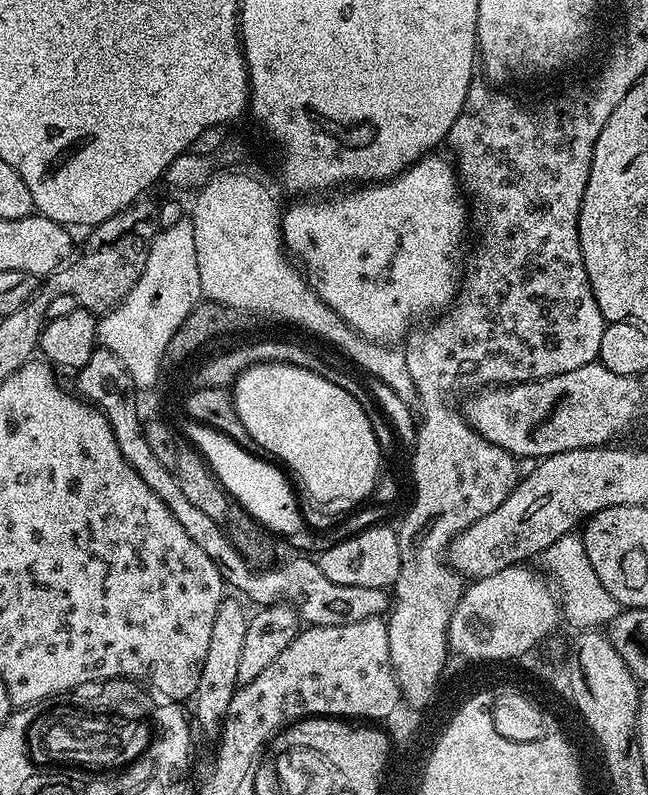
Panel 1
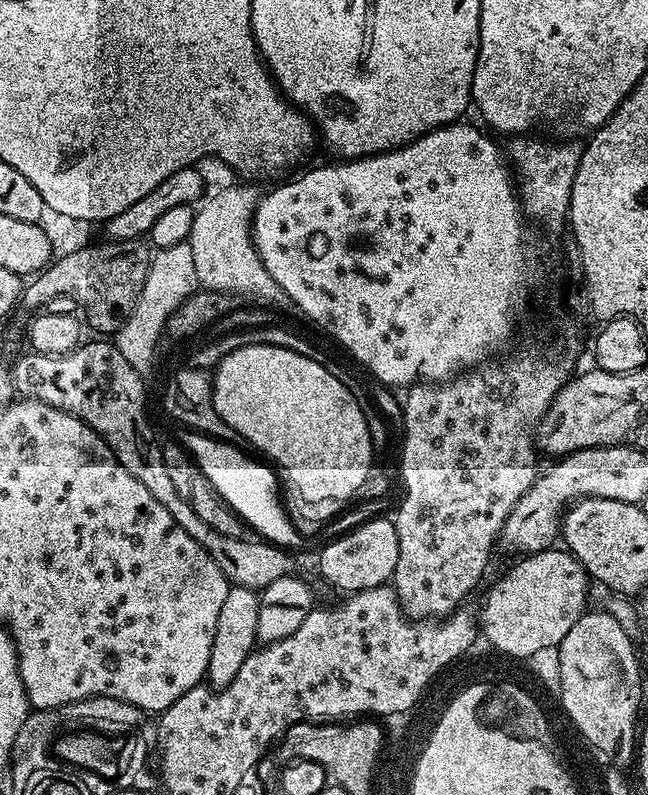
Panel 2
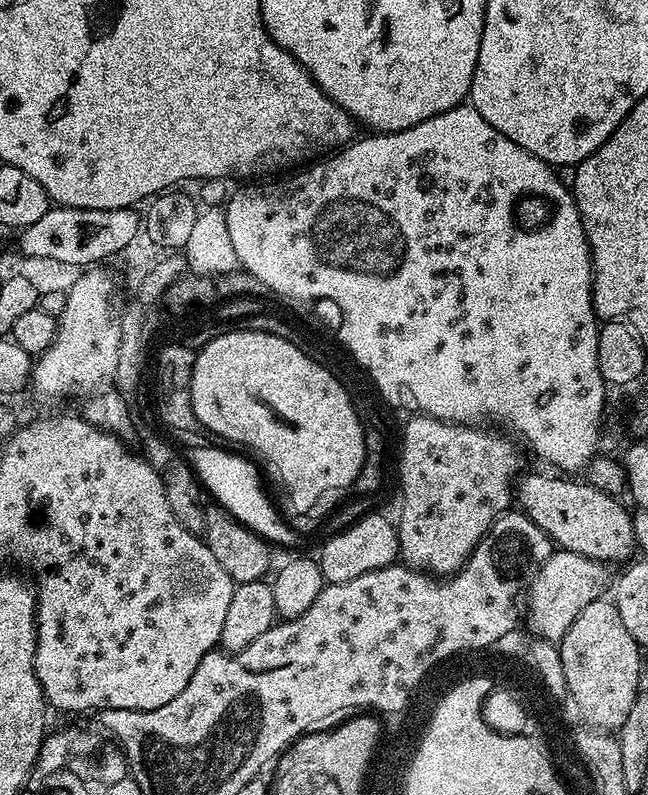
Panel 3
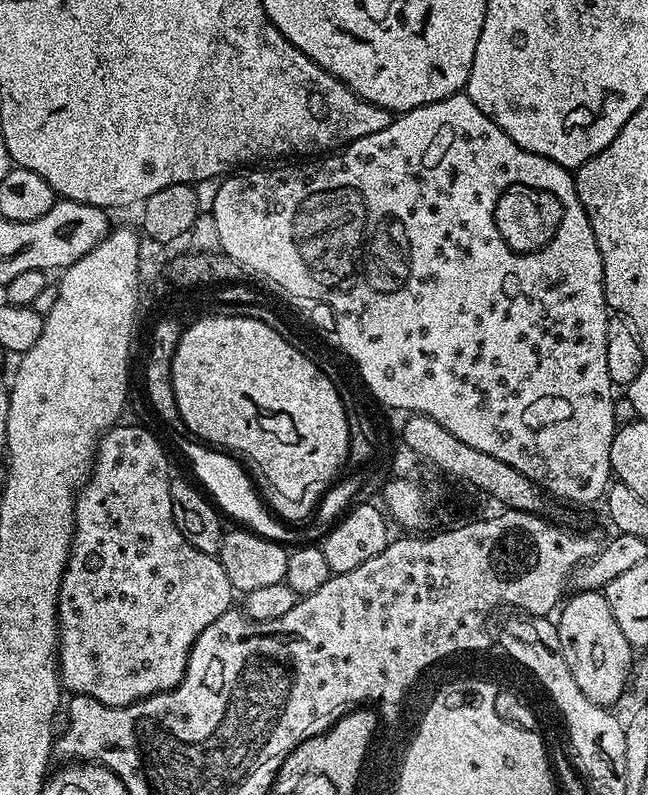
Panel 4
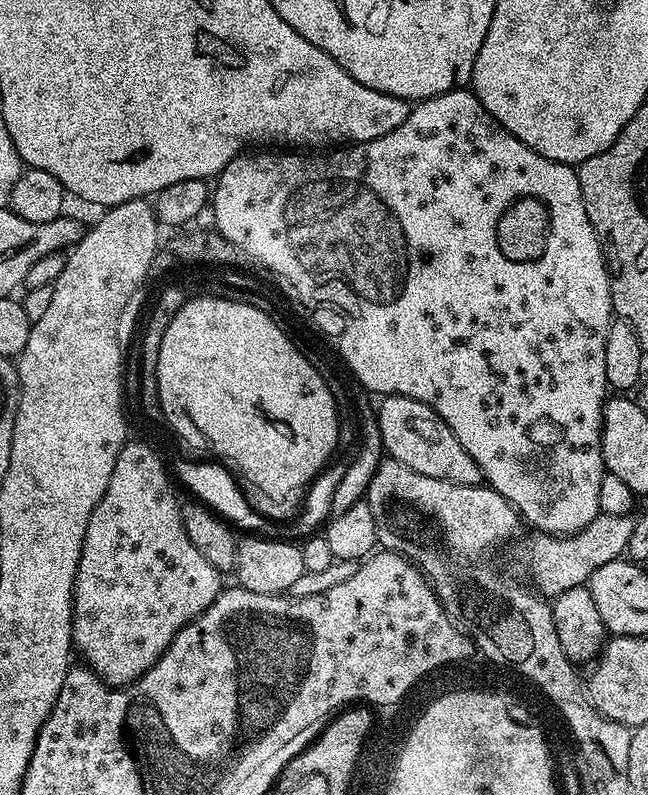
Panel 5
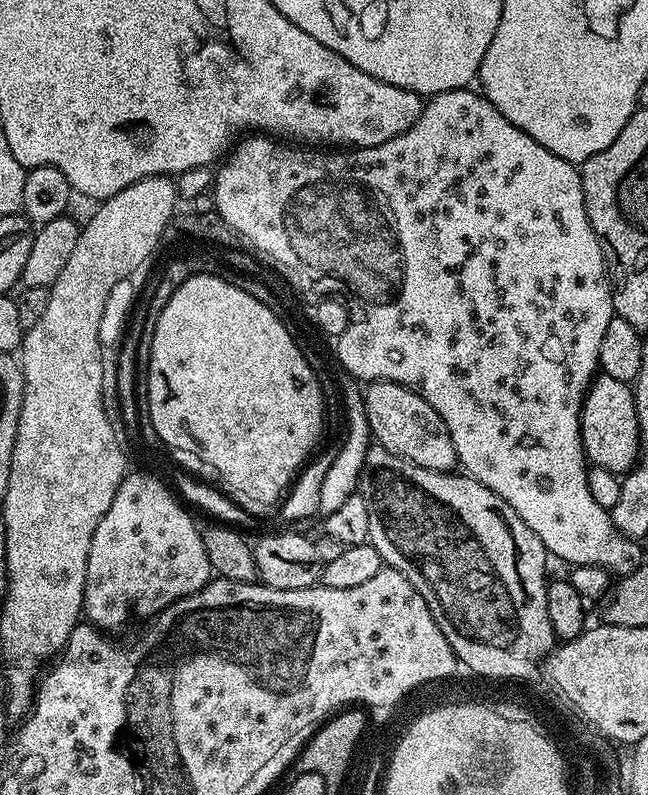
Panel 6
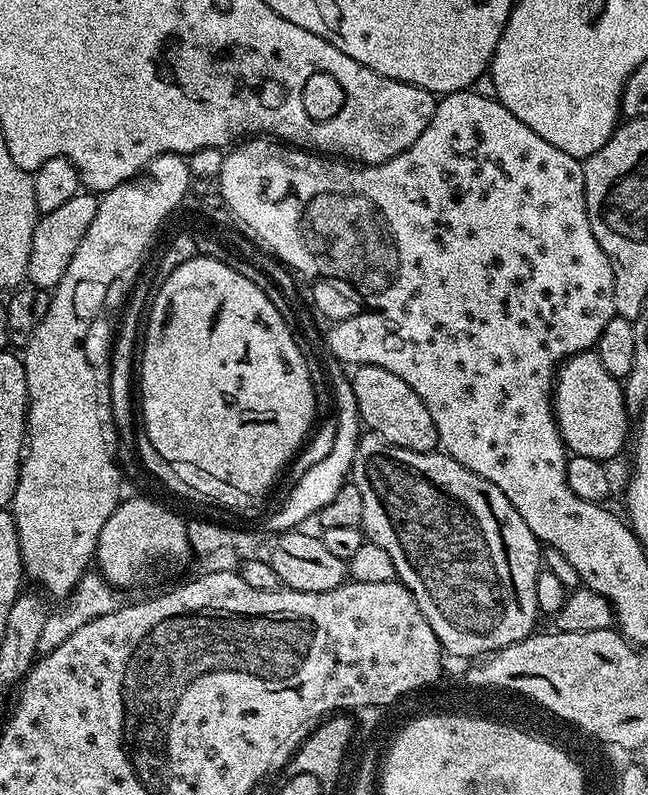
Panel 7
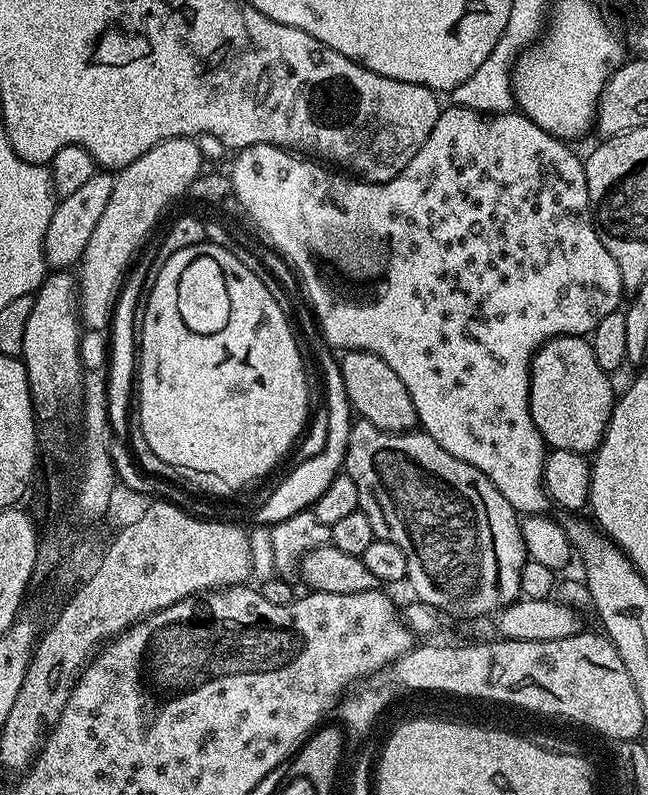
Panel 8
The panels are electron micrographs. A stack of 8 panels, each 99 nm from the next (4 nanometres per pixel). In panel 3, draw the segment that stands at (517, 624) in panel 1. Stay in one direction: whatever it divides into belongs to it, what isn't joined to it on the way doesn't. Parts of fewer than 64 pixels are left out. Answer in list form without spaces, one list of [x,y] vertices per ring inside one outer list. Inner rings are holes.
[[[563,550],[553,551],[552,556],[546,561],[530,581],[530,594],[527,602],[532,605],[532,626],[545,636],[564,637],[566,630],[574,626],[574,618],[590,606],[590,602],[601,599],[604,592],[609,591],[609,569],[599,560],[591,560],[582,554],[574,554]]]

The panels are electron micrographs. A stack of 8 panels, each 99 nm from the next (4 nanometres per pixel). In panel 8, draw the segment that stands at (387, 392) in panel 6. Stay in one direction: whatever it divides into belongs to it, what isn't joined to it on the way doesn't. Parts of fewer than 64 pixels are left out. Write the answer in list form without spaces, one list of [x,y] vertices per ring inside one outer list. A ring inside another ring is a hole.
[[[348,350],[338,361],[348,401],[359,419],[370,421],[384,432],[411,432],[417,427],[414,402],[410,402],[410,390],[402,386],[402,378],[398,378],[398,374],[394,374],[394,370],[390,370],[382,358],[369,352]]]

